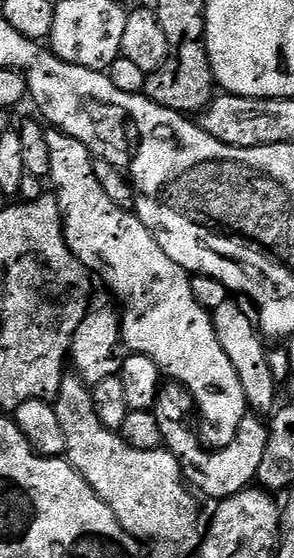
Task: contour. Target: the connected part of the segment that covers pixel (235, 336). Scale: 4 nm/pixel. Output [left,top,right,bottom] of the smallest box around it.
[211,296,278,412]

